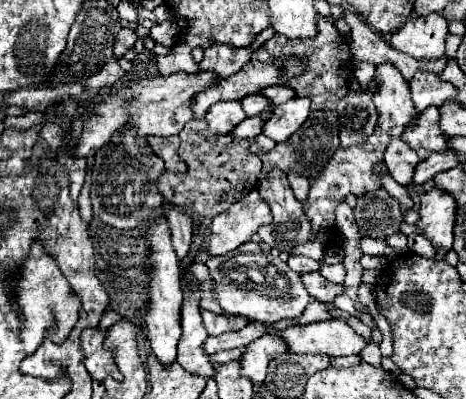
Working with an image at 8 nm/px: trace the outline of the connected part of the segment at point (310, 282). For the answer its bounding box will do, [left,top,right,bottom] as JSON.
[300,272,344,302]

